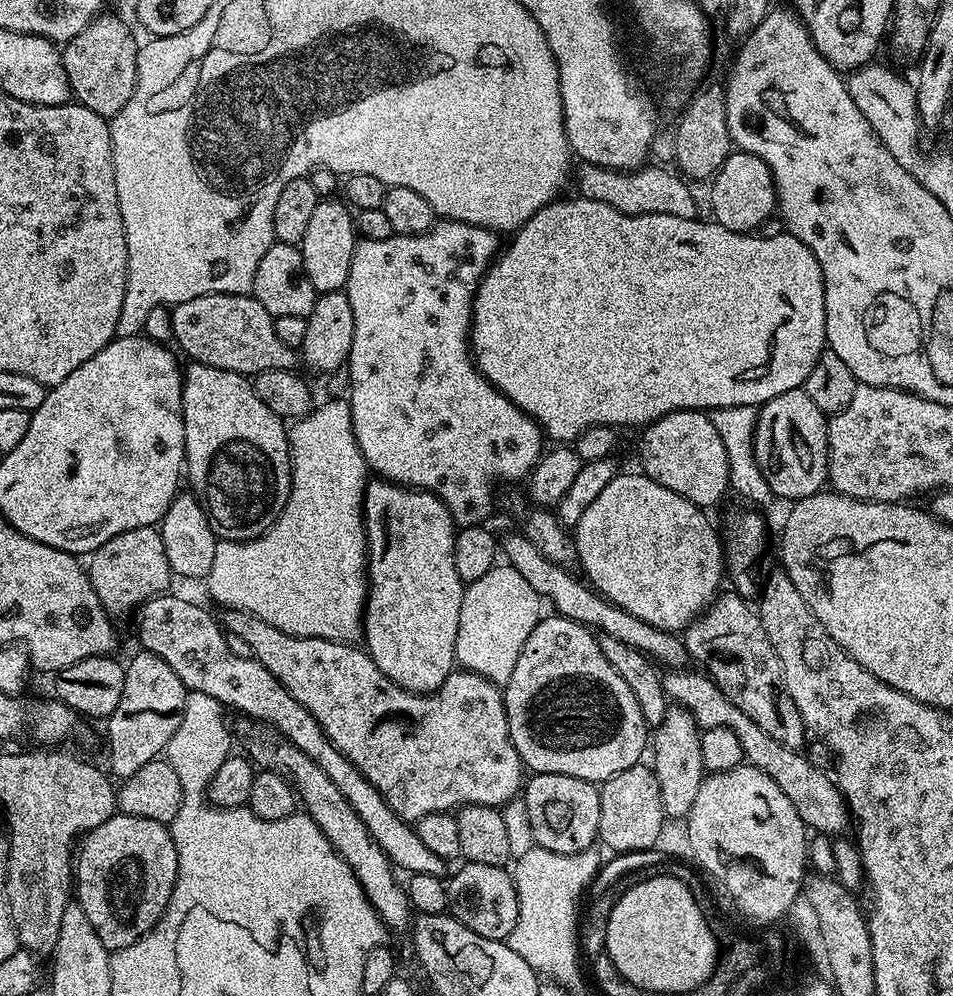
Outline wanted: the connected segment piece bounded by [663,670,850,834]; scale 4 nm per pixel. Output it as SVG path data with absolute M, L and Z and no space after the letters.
M668 670L663 673L664 689L669 701L685 708L702 730L729 728L738 742L742 742L745 761L762 770L762 774L766 774L766 778L770 778L770 782L774 782L774 786L778 786L778 790L790 798L794 810L798 810L802 822L809 829L816 828L812 830L820 834L847 833L850 828L848 803L844 801L844 795L837 788L835 779L829 773L827 776L819 768L821 765L809 760L807 755L795 748L782 746L782 742L774 742L774 738L770 738L770 734L766 734L758 722L750 722L750 718L746 718L746 714L742 714L742 710L738 710L738 706L734 706L734 702L730 702L722 690L718 690L711 676L698 670L688 671Z

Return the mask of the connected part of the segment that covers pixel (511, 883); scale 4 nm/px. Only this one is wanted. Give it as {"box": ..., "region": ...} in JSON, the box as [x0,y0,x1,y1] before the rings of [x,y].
{"box":[447,863,518,941],"region":[[[465,863],[463,867],[447,881],[448,912],[462,922],[462,926],[474,930],[474,934],[482,938],[507,941],[518,922],[515,879],[509,873],[507,876],[503,867],[494,864]]]}

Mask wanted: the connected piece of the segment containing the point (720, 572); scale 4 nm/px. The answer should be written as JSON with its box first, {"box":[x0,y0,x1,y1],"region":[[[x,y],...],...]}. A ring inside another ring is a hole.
{"box":[574,472,726,633],"region":[[[636,472],[629,476],[617,474],[610,486],[586,506],[586,514],[574,525],[576,560],[584,567],[587,583],[610,603],[658,630],[679,633],[711,605],[721,591],[720,579],[726,576],[722,536],[717,525],[715,528],[708,521],[709,513],[705,509]]]}

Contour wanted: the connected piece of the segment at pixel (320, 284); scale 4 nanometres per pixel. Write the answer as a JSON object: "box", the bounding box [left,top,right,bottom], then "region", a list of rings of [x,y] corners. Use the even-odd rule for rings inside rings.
{"box":[298,199,358,293],"region":[[[321,199],[318,206],[314,206],[314,215],[310,217],[310,226],[298,245],[304,269],[314,282],[317,293],[338,292],[347,285],[350,278],[350,262],[354,258],[354,250],[358,243],[354,212],[343,199]]]}

